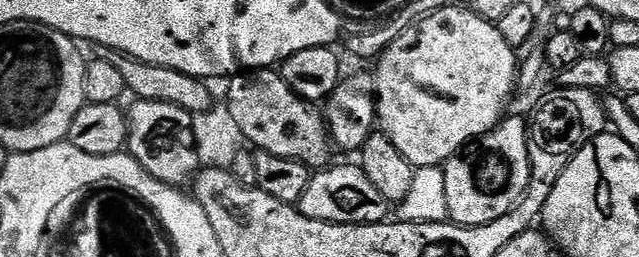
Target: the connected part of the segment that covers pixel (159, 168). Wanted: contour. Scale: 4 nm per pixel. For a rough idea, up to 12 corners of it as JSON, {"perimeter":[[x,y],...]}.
{"perimeter":[[136,99],[127,152],[154,179],[187,186],[201,168],[193,114]]}

